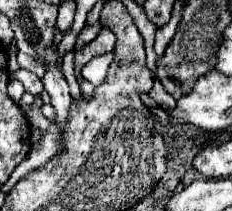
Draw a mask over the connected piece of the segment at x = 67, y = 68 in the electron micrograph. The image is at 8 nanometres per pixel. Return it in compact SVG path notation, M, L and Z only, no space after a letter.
M67 53L67 55L65 55L65 59L63 59L63 75L65 75L67 83L69 83L71 97L73 97L73 99L77 99L77 93L81 93L81 91L79 91L79 85L77 85L75 73L73 73L73 53Z

